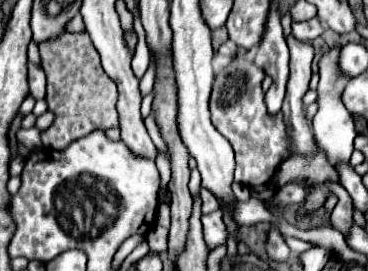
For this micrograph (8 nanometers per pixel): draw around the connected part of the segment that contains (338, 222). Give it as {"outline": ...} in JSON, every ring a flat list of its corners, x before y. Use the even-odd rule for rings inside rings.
{"outline":[[324,183,334,195,338,195,338,205,334,207,334,211,330,213,330,219,332,219,332,227,342,231,342,233,348,233,350,225,352,225,352,199,350,195,346,193,346,189,338,183]]}

